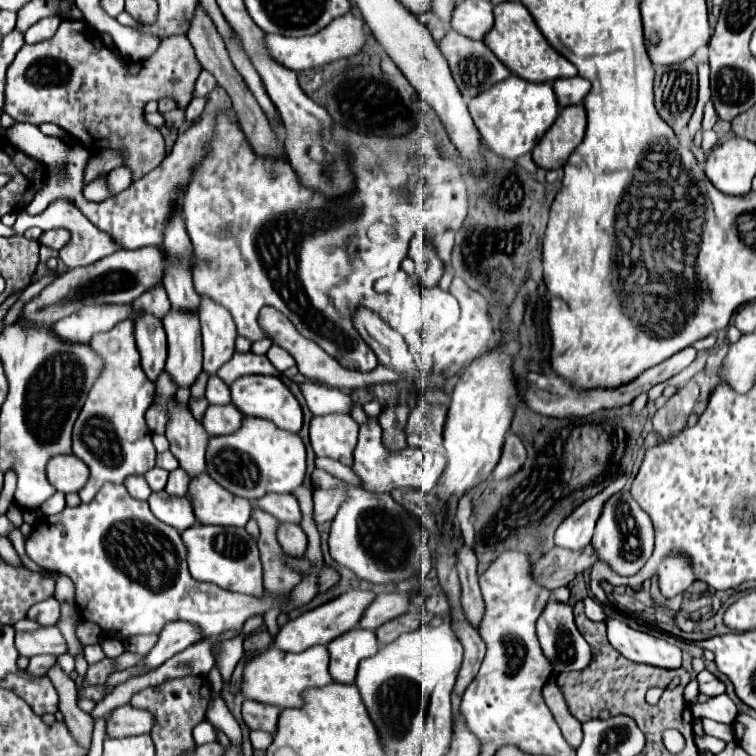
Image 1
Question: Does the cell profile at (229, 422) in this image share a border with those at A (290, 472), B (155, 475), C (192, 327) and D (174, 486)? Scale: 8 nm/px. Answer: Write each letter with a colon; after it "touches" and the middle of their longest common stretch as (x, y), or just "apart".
A: touches (230, 433)
B: apart
C: apart
D: apart

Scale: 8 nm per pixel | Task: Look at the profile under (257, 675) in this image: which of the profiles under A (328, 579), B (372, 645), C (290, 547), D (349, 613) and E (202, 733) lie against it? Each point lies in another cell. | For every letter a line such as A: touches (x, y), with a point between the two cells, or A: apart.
A: apart
B: touches (328, 663)
C: apart
D: touches (298, 651)
E: apart

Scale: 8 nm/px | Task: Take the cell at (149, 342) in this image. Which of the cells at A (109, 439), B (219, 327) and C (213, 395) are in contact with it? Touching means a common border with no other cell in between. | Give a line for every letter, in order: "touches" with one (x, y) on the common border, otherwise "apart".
A: touches (139, 352)
B: apart
C: apart

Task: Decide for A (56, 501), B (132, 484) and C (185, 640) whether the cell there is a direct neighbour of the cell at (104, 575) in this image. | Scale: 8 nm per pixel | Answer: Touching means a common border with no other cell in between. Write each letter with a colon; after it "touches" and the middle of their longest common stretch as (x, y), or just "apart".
A: touches (55, 513)
B: touches (131, 495)
C: touches (184, 621)

